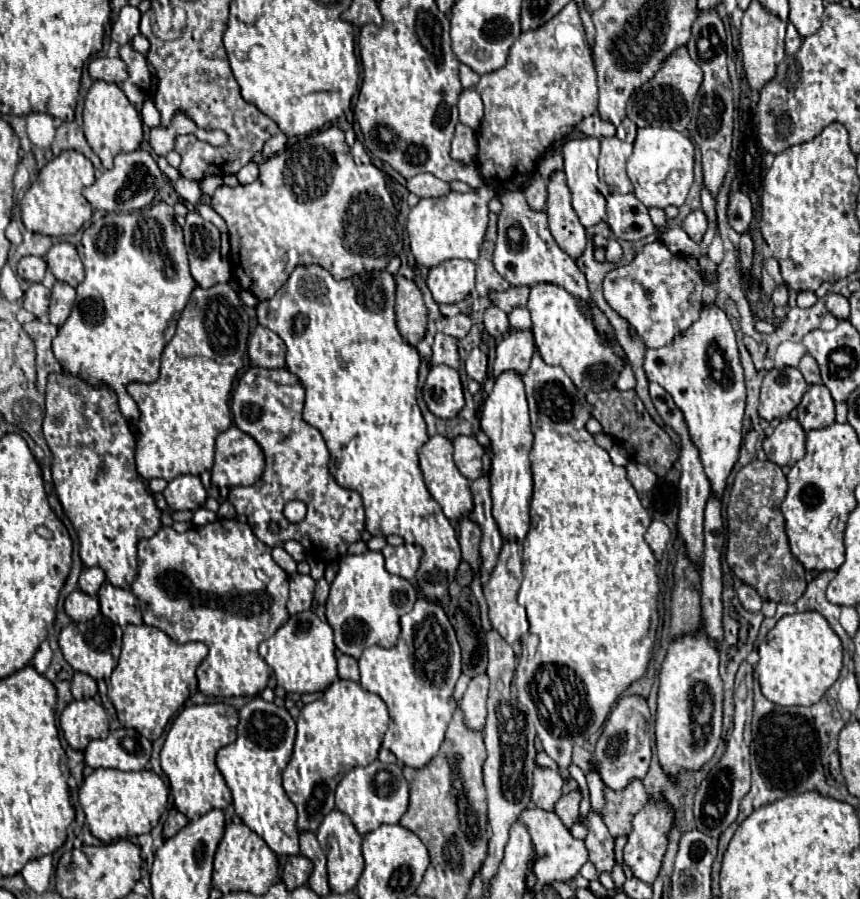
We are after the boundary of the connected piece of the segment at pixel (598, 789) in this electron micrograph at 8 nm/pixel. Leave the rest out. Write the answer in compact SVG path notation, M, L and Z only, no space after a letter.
M588 771L586 773L588 779L588 789L590 789L590 803L592 803L592 811L602 811L602 803L604 803L604 781L596 771Z

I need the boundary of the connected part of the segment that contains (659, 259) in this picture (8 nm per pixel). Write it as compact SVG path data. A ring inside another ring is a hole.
M660 241L646 245L630 265L624 267L616 267L614 271L610 271L604 279L604 297L608 301L608 305L618 311L634 329L636 333L644 339L646 347L662 347L666 343L670 343L670 339L674 335L678 335L678 331L686 331L686 327L690 327L690 323L698 321L698 311L702 307L702 291L704 291L704 281L700 277L700 273L696 269L692 269L680 255L674 255L666 249L666 245L662 245Z

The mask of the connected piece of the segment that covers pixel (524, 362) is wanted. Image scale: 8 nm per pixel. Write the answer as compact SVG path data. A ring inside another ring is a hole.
M512 329L510 335L504 337L496 349L496 361L492 365L494 377L498 377L498 371L506 371L506 369L526 373L534 351L536 351L536 345L534 345L532 333Z

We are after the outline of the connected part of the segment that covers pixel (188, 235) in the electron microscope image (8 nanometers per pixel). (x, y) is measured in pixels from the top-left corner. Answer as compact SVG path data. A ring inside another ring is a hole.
M190 209L184 225L184 243L190 259L190 271L198 287L208 289L226 283L232 277L228 263L220 259L220 231Z

